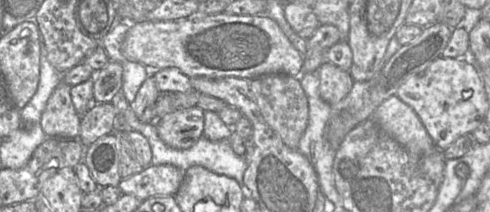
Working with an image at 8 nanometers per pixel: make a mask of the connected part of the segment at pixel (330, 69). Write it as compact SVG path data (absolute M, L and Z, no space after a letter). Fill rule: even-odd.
M325 61L318 69L321 98L328 104L336 104L344 99L352 90L354 80L349 71L344 71Z

